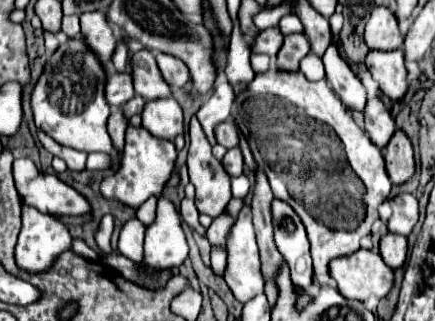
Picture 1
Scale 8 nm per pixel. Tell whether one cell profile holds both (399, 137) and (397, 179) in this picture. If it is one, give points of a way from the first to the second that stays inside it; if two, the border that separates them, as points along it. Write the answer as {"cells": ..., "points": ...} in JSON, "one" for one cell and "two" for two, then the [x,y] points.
{"cells":"one","points":[[398,177]]}

